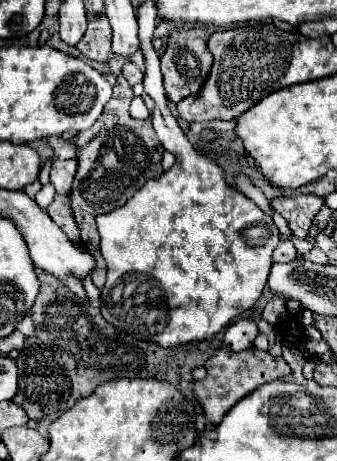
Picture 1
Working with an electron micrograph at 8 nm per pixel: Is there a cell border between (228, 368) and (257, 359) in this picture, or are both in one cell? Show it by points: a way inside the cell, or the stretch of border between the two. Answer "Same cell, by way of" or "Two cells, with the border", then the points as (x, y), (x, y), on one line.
Same cell, by way of (242, 356)

